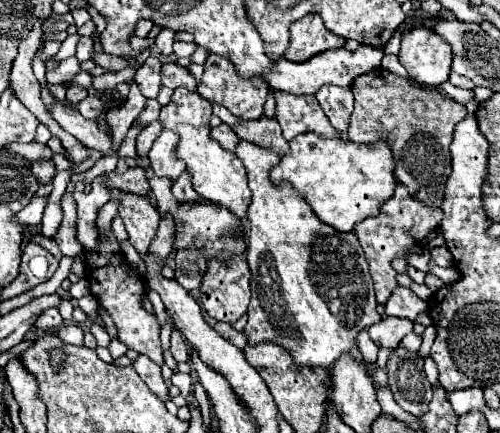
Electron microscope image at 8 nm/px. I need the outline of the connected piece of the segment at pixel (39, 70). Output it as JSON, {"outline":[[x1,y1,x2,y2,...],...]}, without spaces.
{"outline":[[41,38,41,43,39,45,39,49,38,49,37,53,35,54,33,61,32,61,32,68,33,68,34,75,37,78,37,80,39,81,41,87,46,85,46,72,47,72,45,63,40,58,40,53,41,53,44,42,45,42,45,40,43,40,43,38]]}

